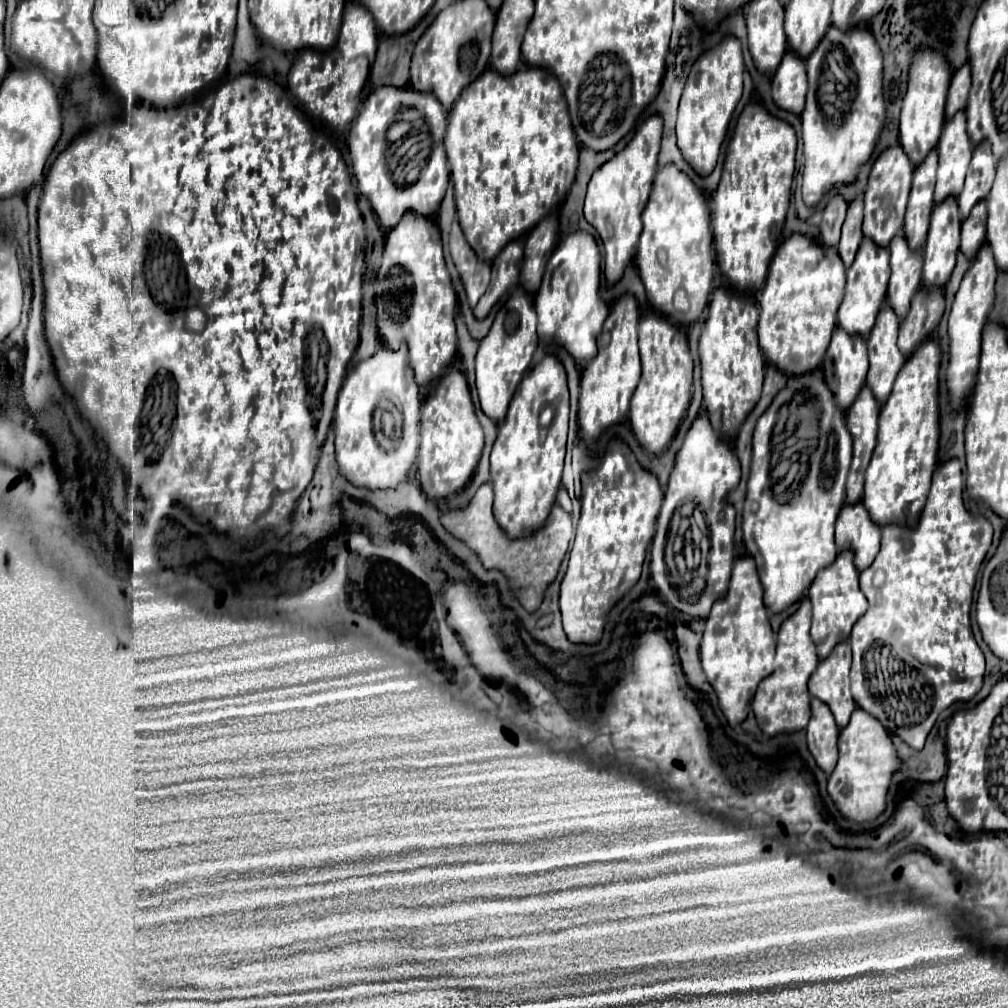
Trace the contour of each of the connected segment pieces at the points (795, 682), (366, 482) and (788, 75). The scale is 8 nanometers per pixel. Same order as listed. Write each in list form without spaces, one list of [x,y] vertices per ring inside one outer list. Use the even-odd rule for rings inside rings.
[[[805,598],[801,602],[801,608],[789,616],[779,630],[777,636],[777,656],[775,656],[775,670],[771,676],[767,676],[753,698],[753,714],[757,718],[759,728],[767,734],[767,736],[777,736],[781,732],[799,732],[807,726],[809,718],[811,718],[811,696],[807,690],[807,682],[811,678],[811,674],[815,672],[819,658],[815,652],[815,646],[809,638],[809,626],[811,626],[811,602],[809,598]]]
[[[401,346],[399,352],[393,352],[389,348],[381,348],[381,352],[377,352],[375,356],[371,356],[369,360],[357,364],[345,378],[341,392],[339,392],[339,400],[337,400],[337,408],[335,408],[335,458],[339,464],[339,474],[353,486],[357,488],[367,488],[367,490],[395,490],[411,472],[411,466],[415,466],[417,462],[417,454],[420,448],[420,420],[419,408],[421,408],[421,392],[417,390],[417,382],[413,382],[413,370],[409,368],[409,352],[405,350],[405,346]],[[387,398],[391,400],[403,414],[403,438],[397,450],[393,452],[385,452],[375,436],[373,436],[373,412],[379,406],[379,400]]]
[[[787,52],[777,74],[773,76],[773,102],[787,112],[801,114],[805,108],[805,60],[797,54]]]

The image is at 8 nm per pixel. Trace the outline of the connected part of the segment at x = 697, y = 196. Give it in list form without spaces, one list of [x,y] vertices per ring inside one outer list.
[[[675,166],[657,170],[651,198],[643,212],[643,232],[637,250],[637,270],[651,306],[671,322],[691,326],[703,314],[713,290],[711,216],[703,194]]]

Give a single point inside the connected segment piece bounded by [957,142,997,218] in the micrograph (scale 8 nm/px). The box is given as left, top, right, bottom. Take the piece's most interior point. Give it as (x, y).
(982, 170)

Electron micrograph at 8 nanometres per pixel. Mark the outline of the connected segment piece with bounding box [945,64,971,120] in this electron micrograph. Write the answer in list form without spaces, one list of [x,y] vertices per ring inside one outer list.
[[[969,64],[961,66],[961,70],[957,70],[957,74],[953,74],[951,78],[951,86],[949,86],[949,96],[947,96],[947,106],[945,106],[945,118],[953,118],[959,110],[965,108],[967,104],[967,96],[969,96]]]

